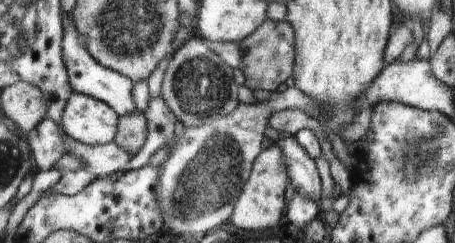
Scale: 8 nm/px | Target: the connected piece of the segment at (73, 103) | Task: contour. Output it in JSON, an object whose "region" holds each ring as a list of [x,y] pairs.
{"region":[[[72,92],[62,112],[61,129],[76,141],[100,146],[113,141],[119,115],[102,100]]]}

